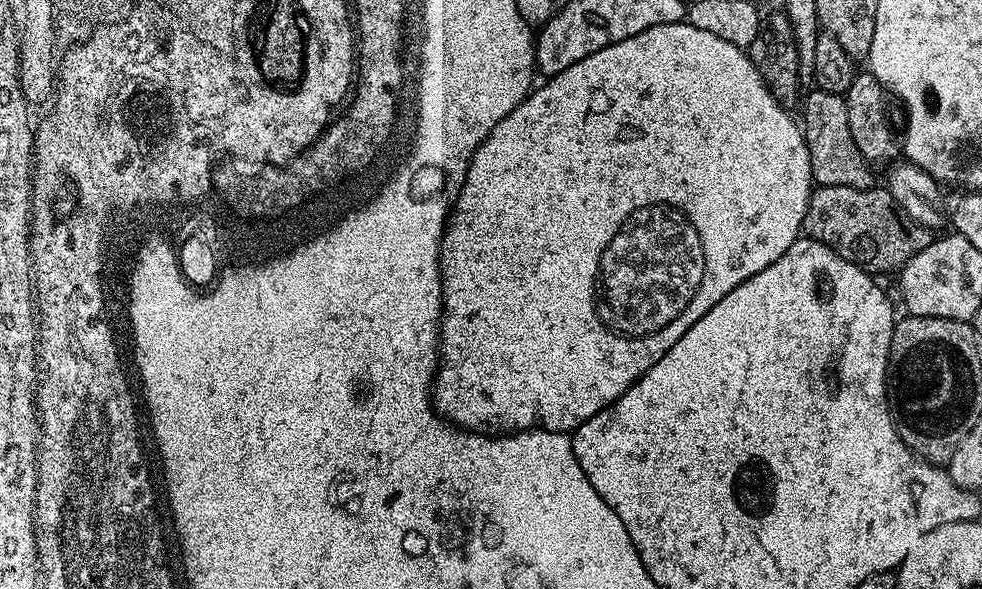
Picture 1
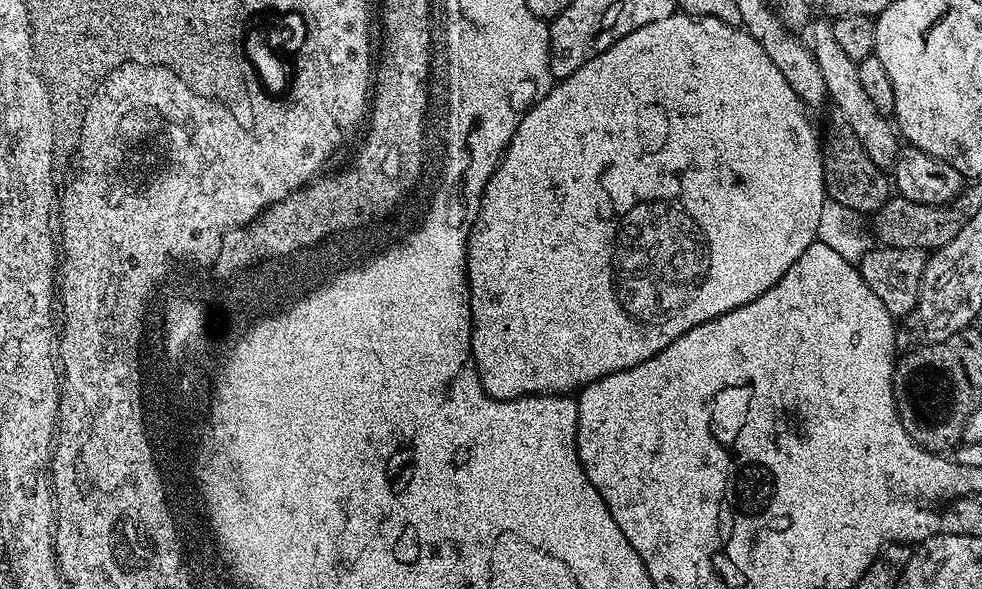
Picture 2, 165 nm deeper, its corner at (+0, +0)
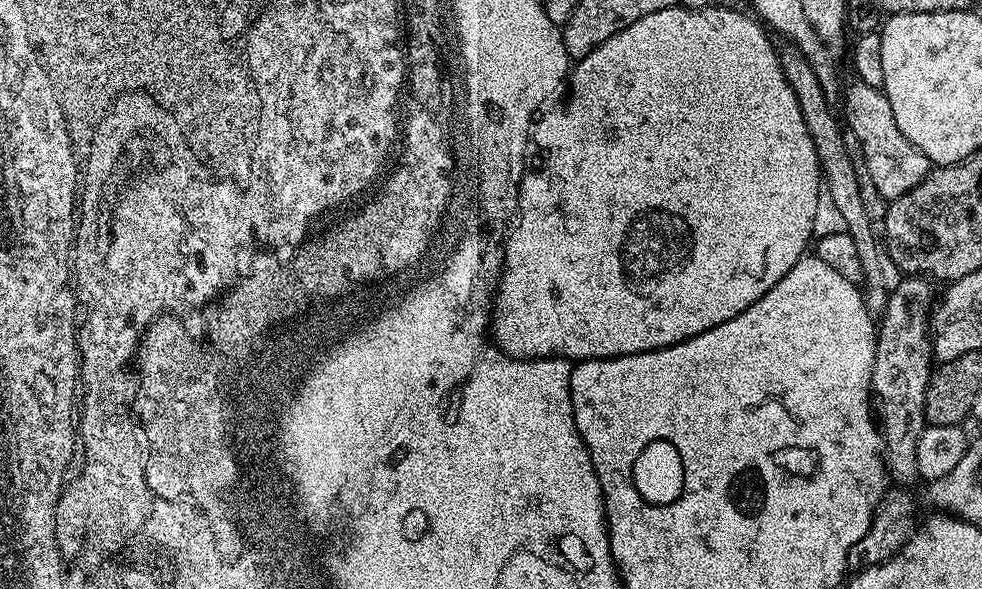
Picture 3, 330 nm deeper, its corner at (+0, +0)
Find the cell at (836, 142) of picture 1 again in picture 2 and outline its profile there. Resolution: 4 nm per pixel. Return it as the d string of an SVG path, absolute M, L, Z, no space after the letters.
M832 106L827 112L828 121L824 124L824 132L822 128L824 191L827 199L842 202L842 206L850 206L850 210L861 214L875 214L890 199L889 177L881 168L874 166L874 162L870 162L870 154L862 150L862 142L858 142L854 129L850 127L850 122L846 122L842 110Z

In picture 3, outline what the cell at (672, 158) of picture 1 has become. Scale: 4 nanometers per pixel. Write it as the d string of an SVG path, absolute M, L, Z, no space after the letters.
M683 6L658 10L654 14L646 14L646 18L638 18L638 22L630 22L630 26L626 26L626 30L618 30L618 34L614 34L614 38L606 38L606 42L602 42L602 46L590 50L590 54L586 54L581 60L575 61L570 72L570 79L566 84L568 97L565 98L564 105L561 108L552 108L548 113L545 111L535 121L530 133L530 144L534 152L536 148L536 168L529 167L520 180L518 215L515 217L504 242L504 267L500 269L500 279L494 289L494 303L490 308L490 336L496 347L502 349L506 355L519 360L562 356L565 360L579 362L581 360L601 360L602 358L649 352L677 344L683 340L689 340L714 326L722 326L722 322L730 322L730 318L742 314L742 310L754 306L754 302L758 302L758 298L762 298L762 294L770 291L809 251L814 240L812 234L814 209L818 207L818 194L822 187L818 154L814 150L810 130L806 130L806 122L802 118L798 98L794 94L790 82L786 80L786 74L780 65L778 48L772 45L771 38L764 33L764 30L766 31L765 25L759 19L753 18L747 11L745 11L746 13L740 11L736 8L685 8Z

